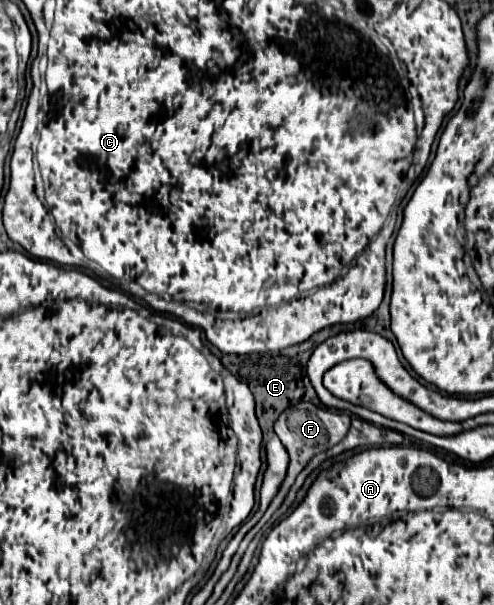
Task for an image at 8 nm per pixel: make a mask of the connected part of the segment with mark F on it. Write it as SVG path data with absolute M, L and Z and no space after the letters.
M297 403L297 405L291 405L289 409L285 409L279 419L275 421L275 433L277 437L281 439L281 443L285 445L289 457L291 457L291 463L289 463L289 471L287 471L287 477L285 477L285 483L281 485L277 497L273 499L273 505L271 509L265 513L265 517L273 515L279 505L283 503L287 491L291 489L291 485L295 483L297 475L307 467L307 463L317 455L317 453L323 453L327 449L331 449L335 443L339 443L347 431L351 427L351 415L347 413L341 413L341 411L331 411L331 409L325 409L325 407L317 407L313 403Z

